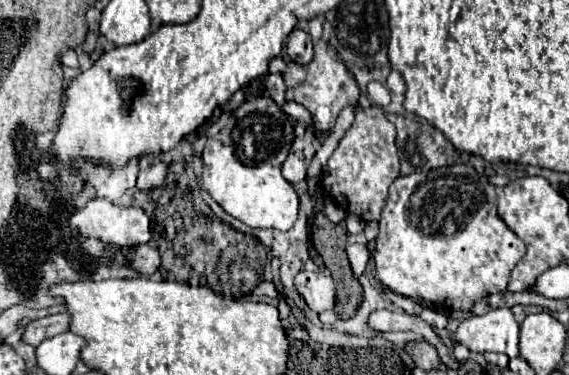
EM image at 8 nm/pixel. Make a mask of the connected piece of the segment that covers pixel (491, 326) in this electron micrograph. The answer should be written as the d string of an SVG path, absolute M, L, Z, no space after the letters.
M497 308L483 316L463 320L453 338L473 352L505 353L509 358L519 356L519 324L509 308Z

